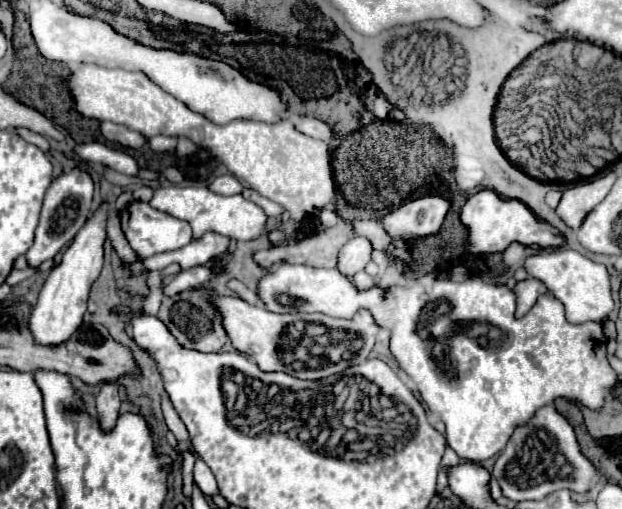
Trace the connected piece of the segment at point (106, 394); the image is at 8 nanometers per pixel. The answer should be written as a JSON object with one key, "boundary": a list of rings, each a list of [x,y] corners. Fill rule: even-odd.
{"boundary":[[[103,383],[97,395],[97,419],[103,427],[113,427],[115,419],[119,417],[119,383]]]}

